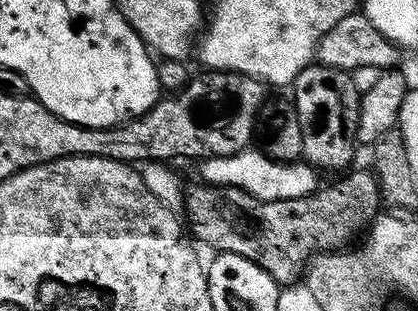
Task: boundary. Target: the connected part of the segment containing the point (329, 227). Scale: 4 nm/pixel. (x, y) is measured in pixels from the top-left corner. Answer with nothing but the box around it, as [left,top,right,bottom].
[184,169,378,286]

